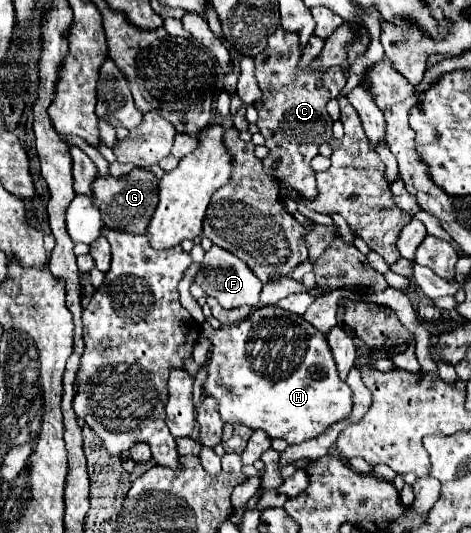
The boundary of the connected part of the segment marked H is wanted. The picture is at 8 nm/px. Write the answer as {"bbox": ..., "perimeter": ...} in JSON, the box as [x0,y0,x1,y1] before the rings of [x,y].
{"bbox":[200,307,351,445],"perimeter":[[[259,307],[247,319],[213,329],[206,321],[200,335],[211,341],[211,355],[207,379],[201,389],[203,395],[217,399],[217,411],[223,423],[245,425],[249,429],[263,429],[271,439],[285,439],[289,445],[315,439],[333,423],[345,419],[351,413],[351,389],[339,379],[337,367],[327,343],[327,335],[317,331],[301,315],[289,313],[279,307]]]}

